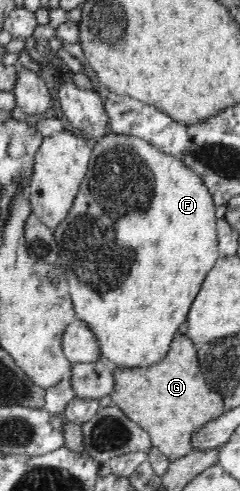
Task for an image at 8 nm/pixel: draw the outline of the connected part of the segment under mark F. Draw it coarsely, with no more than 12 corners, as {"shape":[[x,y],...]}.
{"shape":[[108,133],[54,228],[76,317],[152,365],[218,253],[204,180]]}

